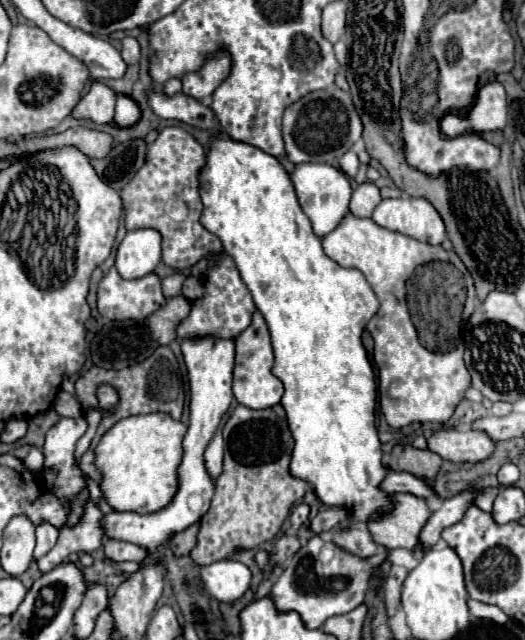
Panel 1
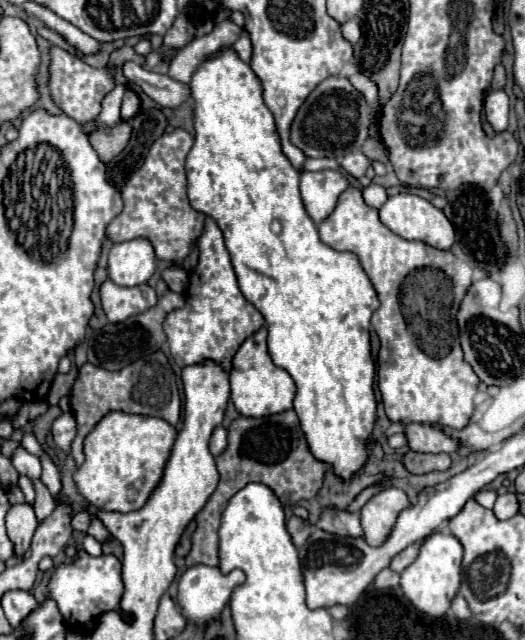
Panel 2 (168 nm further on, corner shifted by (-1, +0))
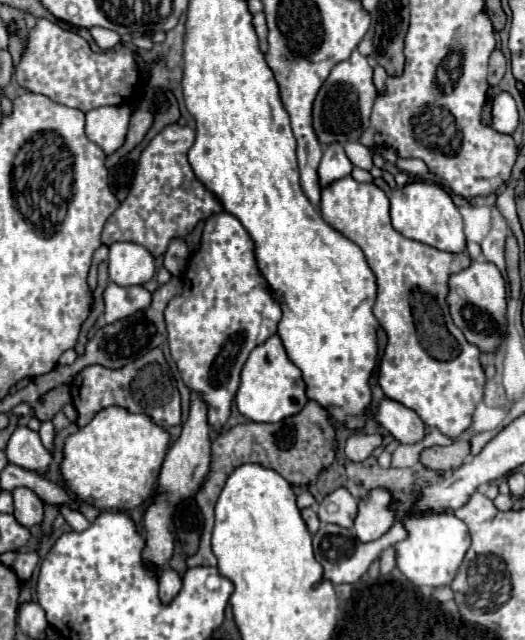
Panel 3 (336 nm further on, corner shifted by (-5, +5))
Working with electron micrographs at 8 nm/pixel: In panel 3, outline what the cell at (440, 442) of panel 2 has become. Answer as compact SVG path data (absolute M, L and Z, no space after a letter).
M388 397L378 403L374 421L384 427L398 443L416 443L424 437L424 423L418 413Z

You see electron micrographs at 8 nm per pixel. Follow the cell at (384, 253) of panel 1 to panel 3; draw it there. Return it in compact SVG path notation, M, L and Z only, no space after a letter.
M342 177L322 189L320 211L326 223L364 251L376 275L378 297L374 315L388 335L388 345L378 369L378 383L384 395L416 411L424 425L436 427L442 435L456 439L472 425L472 415L482 401L486 383L484 369L478 361L480 349L468 343L462 331L452 323L446 305L448 277L466 269L470 257L406 239L392 227L386 203L390 201L380 187Z

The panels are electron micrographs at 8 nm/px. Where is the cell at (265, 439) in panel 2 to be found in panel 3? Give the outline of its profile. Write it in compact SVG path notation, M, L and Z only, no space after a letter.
M308 401L308 405L298 415L288 417L280 423L242 423L214 437L210 471L200 491L196 493L196 503L204 515L204 531L198 553L188 557L188 567L198 567L198 565L216 567L216 557L210 549L210 537L214 527L214 505L232 469L236 469L242 463L260 463L280 473L290 485L308 485L314 483L320 471L324 471L334 461L334 455L336 455L336 431L332 427L328 411L316 401Z

